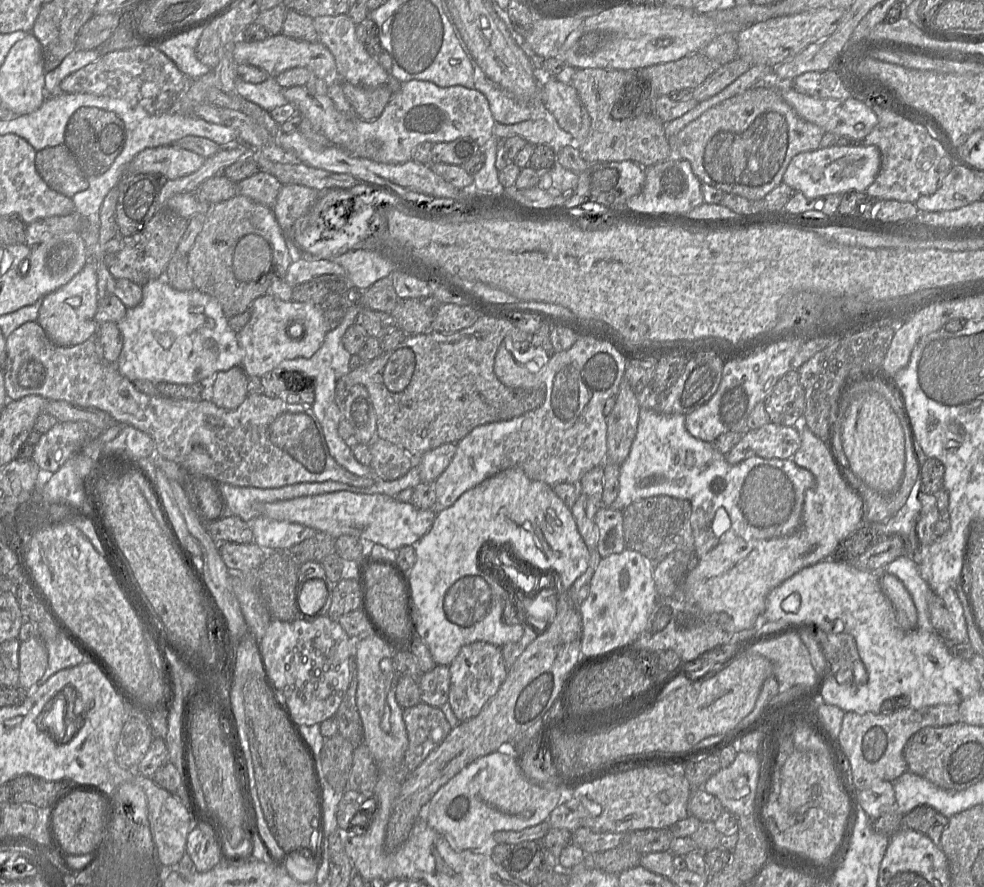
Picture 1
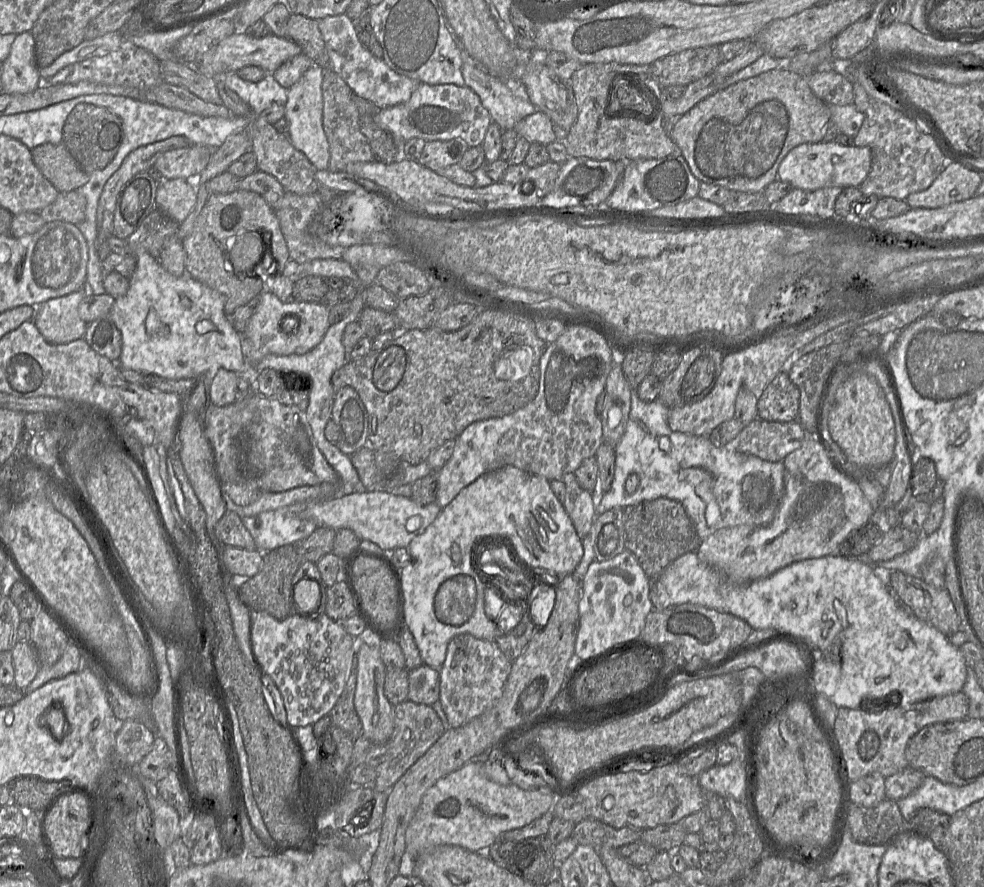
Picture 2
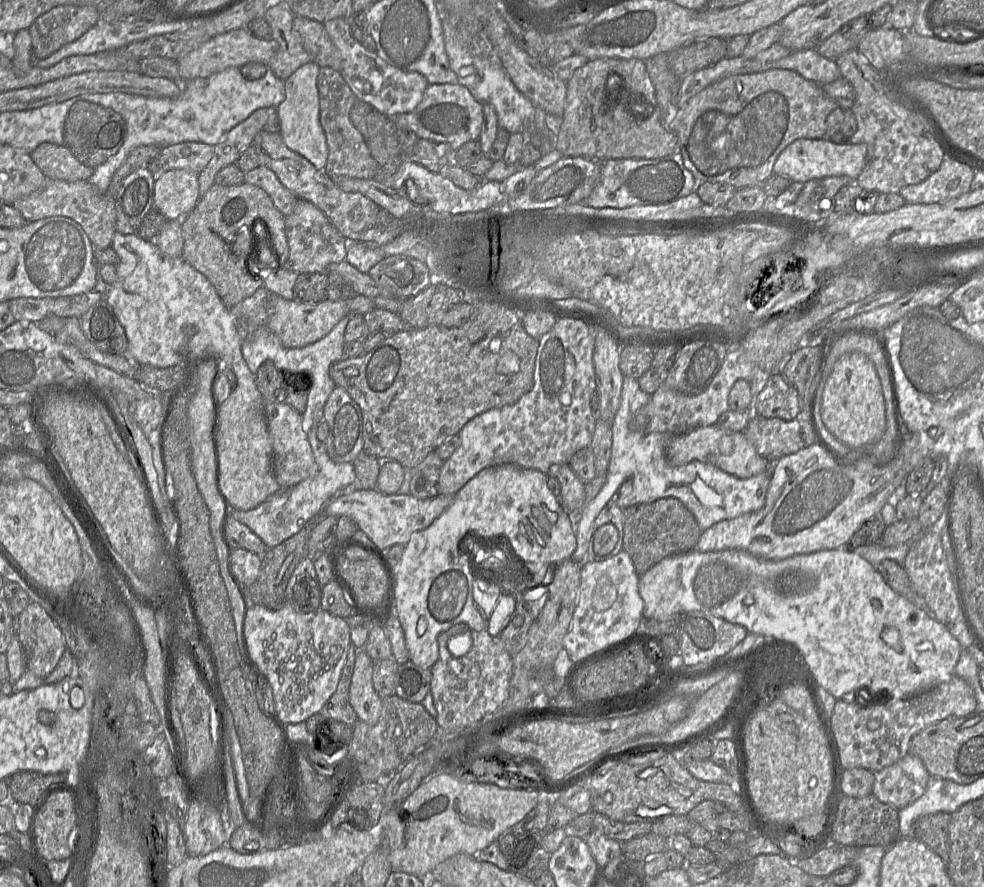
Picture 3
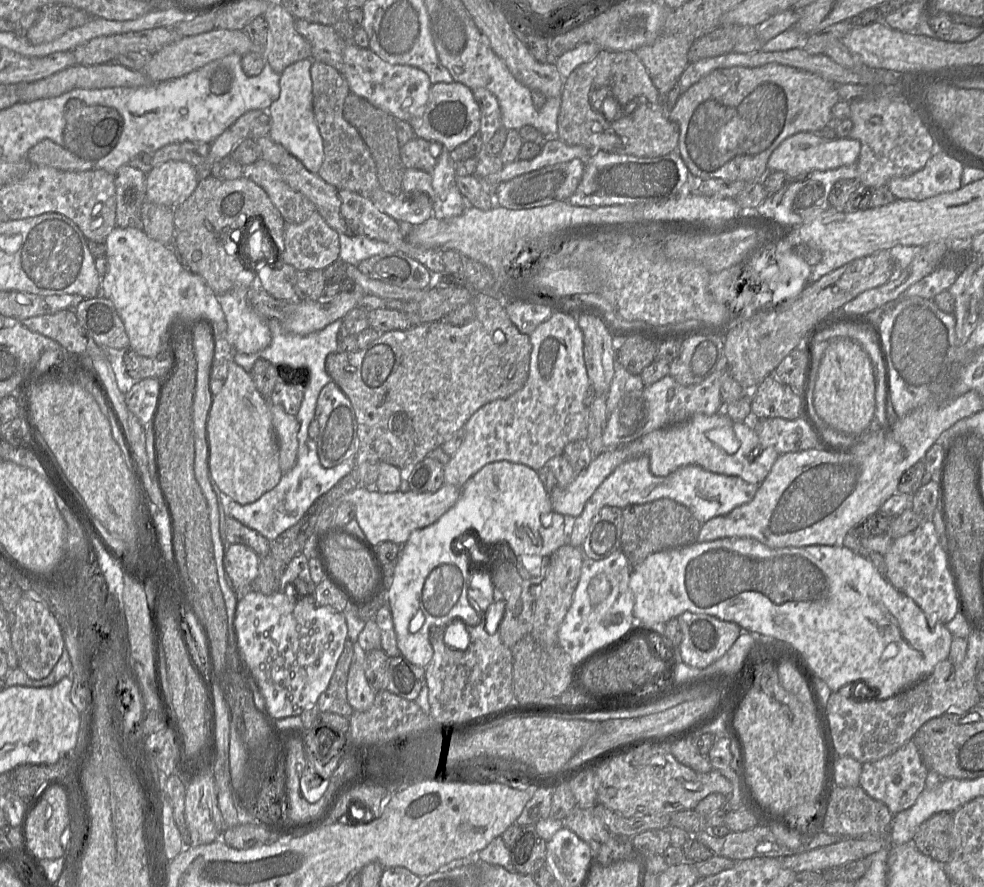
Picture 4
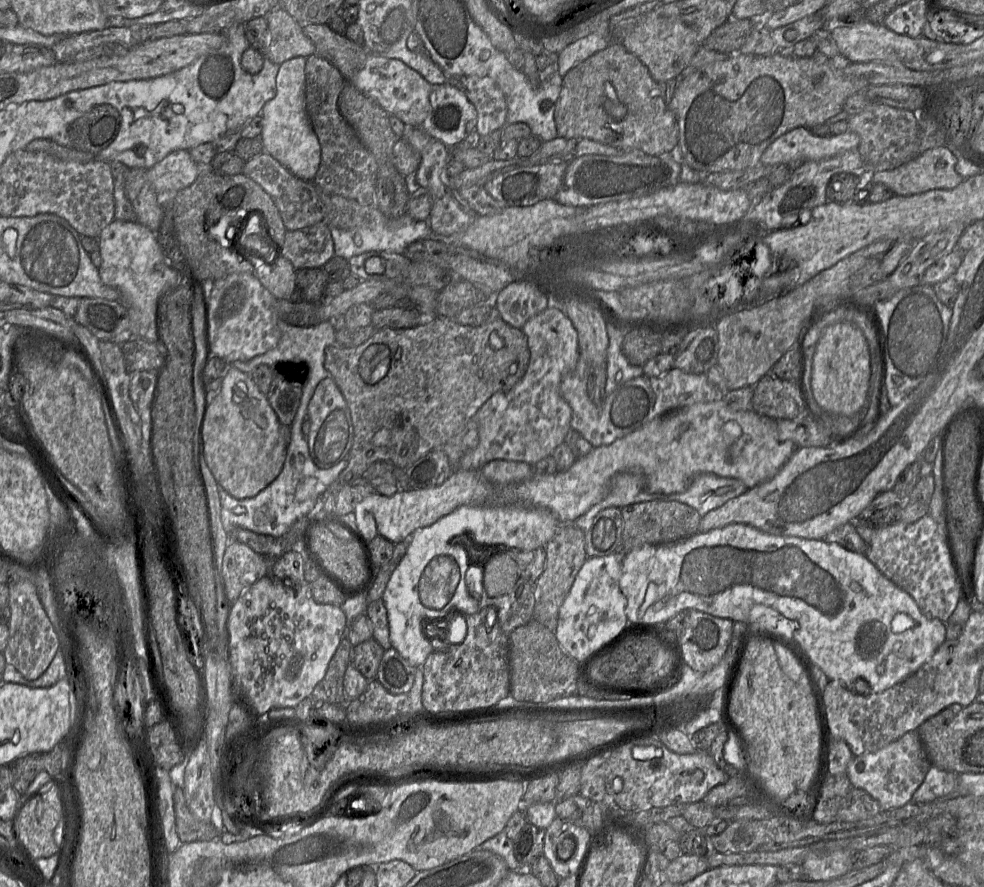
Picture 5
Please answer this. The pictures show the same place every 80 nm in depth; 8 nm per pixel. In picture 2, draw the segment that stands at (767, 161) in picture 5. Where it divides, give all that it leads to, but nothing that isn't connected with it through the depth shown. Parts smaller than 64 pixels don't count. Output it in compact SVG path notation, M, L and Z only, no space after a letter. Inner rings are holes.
M834 141L803 143L791 149L781 161L777 179L793 188L813 191L824 187L859 187L867 178L872 162L869 147L842 146Z

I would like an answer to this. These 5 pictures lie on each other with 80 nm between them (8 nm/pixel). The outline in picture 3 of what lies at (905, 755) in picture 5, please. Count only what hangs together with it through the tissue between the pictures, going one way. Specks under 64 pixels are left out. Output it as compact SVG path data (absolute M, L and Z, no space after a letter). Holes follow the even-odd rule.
M909 752L894 764L874 772L872 795L901 810L925 793L930 776L922 760Z

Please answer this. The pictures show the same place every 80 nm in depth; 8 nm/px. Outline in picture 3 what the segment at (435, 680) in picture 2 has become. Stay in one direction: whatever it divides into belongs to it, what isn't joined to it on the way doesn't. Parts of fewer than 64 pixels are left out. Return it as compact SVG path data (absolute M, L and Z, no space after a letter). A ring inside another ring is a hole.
M412 661L399 664L396 674L395 695L412 703L421 703L430 691L432 673Z

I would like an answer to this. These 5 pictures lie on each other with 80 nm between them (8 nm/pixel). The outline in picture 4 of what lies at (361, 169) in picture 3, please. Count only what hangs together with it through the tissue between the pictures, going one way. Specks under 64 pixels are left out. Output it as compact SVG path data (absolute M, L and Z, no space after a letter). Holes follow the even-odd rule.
M313 61L310 69L313 92L313 112L324 149L324 159L318 175L339 189L362 196L379 188L375 161L359 132L343 116L345 98L351 92L345 77L335 68Z

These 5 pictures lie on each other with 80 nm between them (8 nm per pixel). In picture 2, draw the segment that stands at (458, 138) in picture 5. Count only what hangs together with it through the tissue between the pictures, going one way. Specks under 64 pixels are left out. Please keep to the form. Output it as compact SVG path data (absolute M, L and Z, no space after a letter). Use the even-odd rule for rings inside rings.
M421 83L407 102L379 109L374 115L375 122L394 138L402 155L402 147L411 138L426 141L464 140L469 147L482 145L485 134L492 122L488 110L478 95L469 87L454 84L430 85Z

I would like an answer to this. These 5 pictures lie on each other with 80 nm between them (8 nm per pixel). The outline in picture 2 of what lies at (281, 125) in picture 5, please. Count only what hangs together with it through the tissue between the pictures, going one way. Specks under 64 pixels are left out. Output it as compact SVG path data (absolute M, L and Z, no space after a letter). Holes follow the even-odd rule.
M311 66L302 77L287 90L287 102L284 105L284 118L288 123L287 136L292 145L304 153L317 170L327 170L329 167L329 143L323 128L323 96L321 66Z

